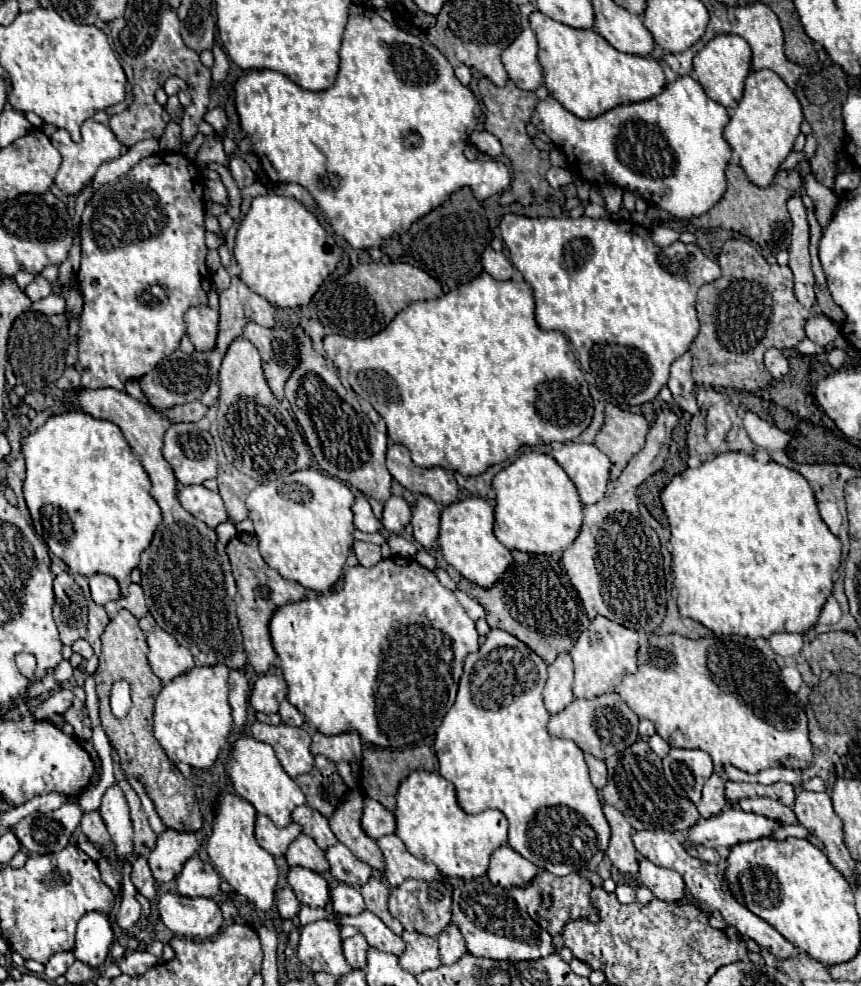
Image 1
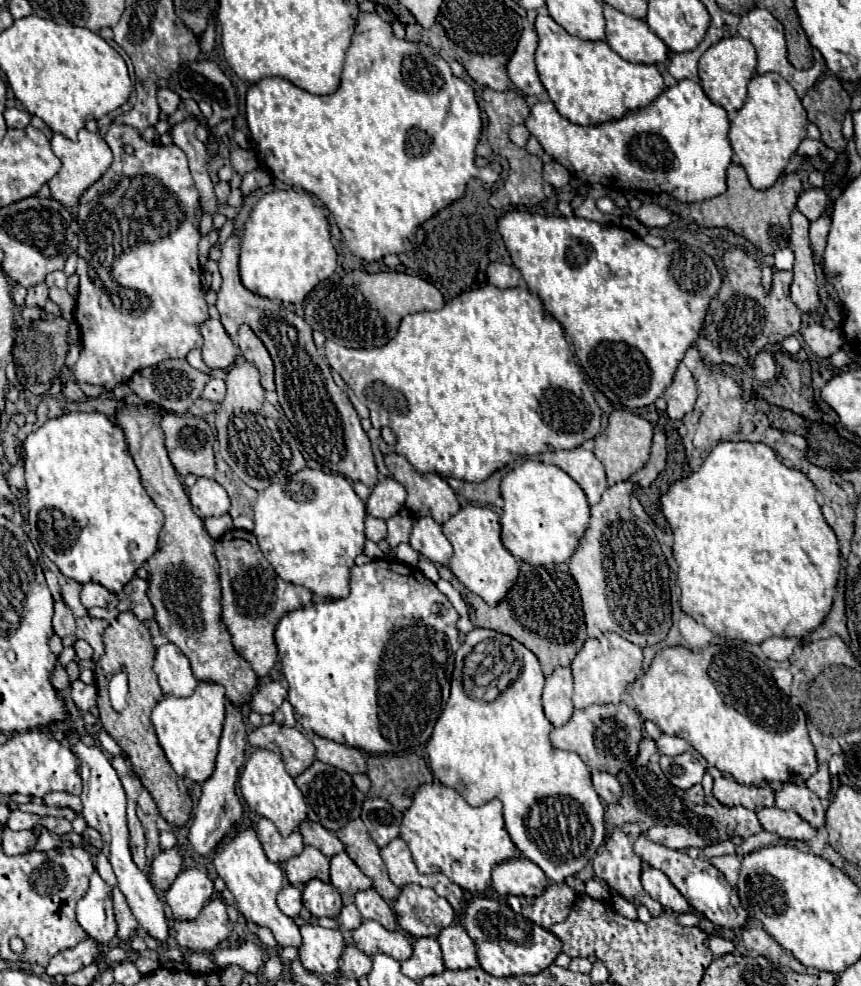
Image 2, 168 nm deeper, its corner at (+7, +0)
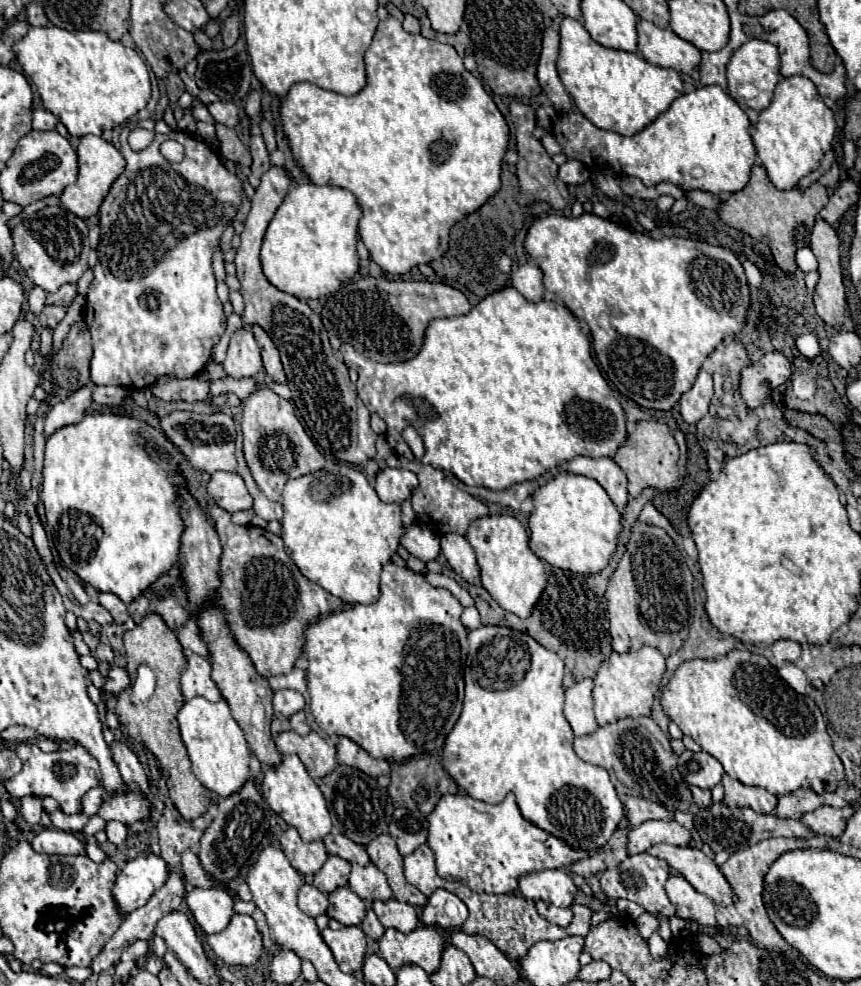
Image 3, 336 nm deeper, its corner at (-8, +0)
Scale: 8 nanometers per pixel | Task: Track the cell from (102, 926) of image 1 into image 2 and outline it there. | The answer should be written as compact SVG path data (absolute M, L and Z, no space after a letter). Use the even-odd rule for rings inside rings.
M96 871L90 877L88 893L78 901L76 915L84 931L98 943L108 943L116 937L112 887Z

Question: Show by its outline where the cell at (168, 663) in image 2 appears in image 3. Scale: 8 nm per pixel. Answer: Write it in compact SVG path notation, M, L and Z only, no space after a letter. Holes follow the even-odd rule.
M191 653L187 657L187 667L181 673L181 691L185 699L193 699L197 695L205 697L207 701L219 701L219 689L211 679L209 661L201 655Z

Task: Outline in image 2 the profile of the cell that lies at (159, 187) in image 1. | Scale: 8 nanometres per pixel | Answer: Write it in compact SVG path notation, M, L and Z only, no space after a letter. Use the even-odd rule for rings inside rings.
M110 123L108 131L104 135L104 141L112 149L114 161L112 161L110 169L82 195L80 211L78 211L78 225L82 227L82 231L78 233L80 259L78 259L78 269L76 269L76 273L80 275L80 291L76 297L74 321L80 325L80 349L82 351L80 351L80 359L76 361L72 371L74 371L76 381L90 383L90 385L104 385L112 391L116 385L126 383L136 371L142 371L144 367L152 367L164 359L184 359L192 349L196 349L196 347L202 349L204 341L200 339L200 323L208 321L208 305L204 301L204 291L200 285L202 269L198 265L198 243L200 243L198 223L202 217L202 207L200 207L200 195L198 195L198 189L190 175L184 151L180 151L180 147L176 147L176 145L148 143L134 127L128 127L124 123ZM122 145L130 145L134 149L134 153L128 155Z

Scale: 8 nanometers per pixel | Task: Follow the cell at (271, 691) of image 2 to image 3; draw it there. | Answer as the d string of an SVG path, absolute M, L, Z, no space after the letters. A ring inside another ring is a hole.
M279 689L273 695L273 709L279 717L291 717L293 713L301 711L305 707L305 699L299 691L293 689Z

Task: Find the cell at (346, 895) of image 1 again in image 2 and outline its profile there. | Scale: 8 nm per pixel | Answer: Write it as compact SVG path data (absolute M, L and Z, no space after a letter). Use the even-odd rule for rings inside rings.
M354 903L342 907L342 913L340 913L338 919L340 919L338 923L340 923L344 929L348 929L348 931L354 931L354 929L360 927L360 923L362 923L362 915L360 915L360 911L356 909Z

